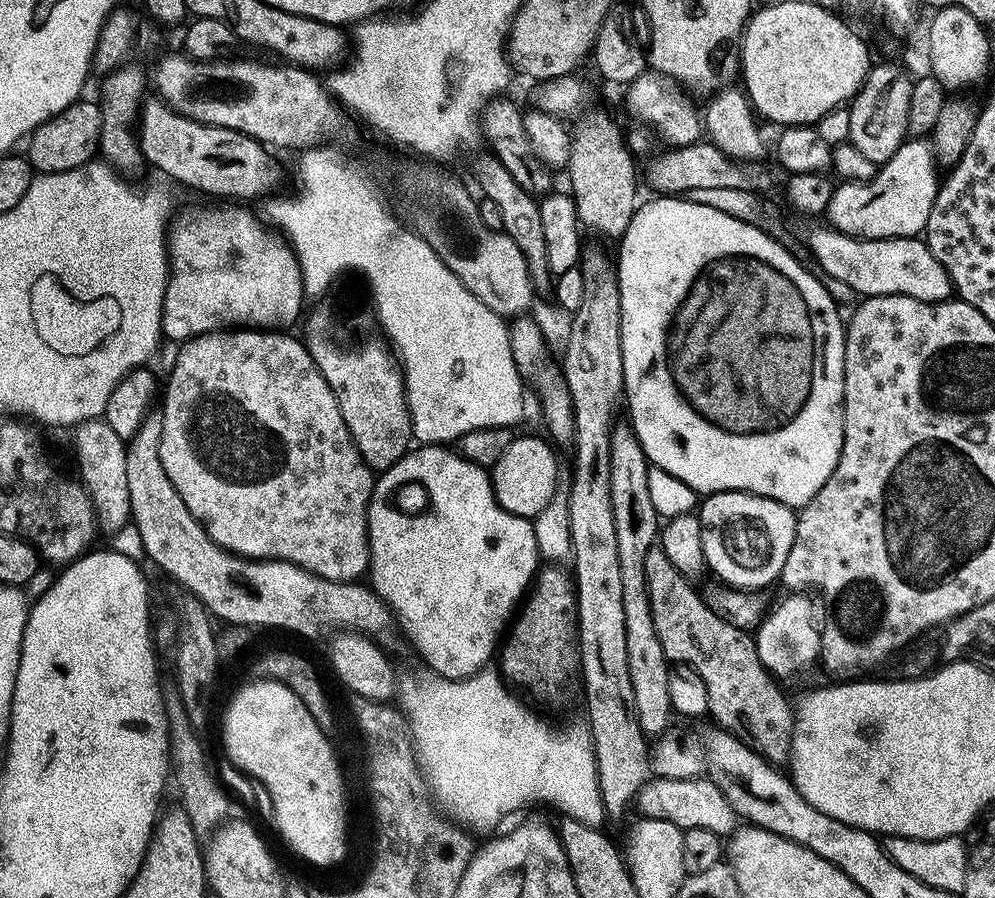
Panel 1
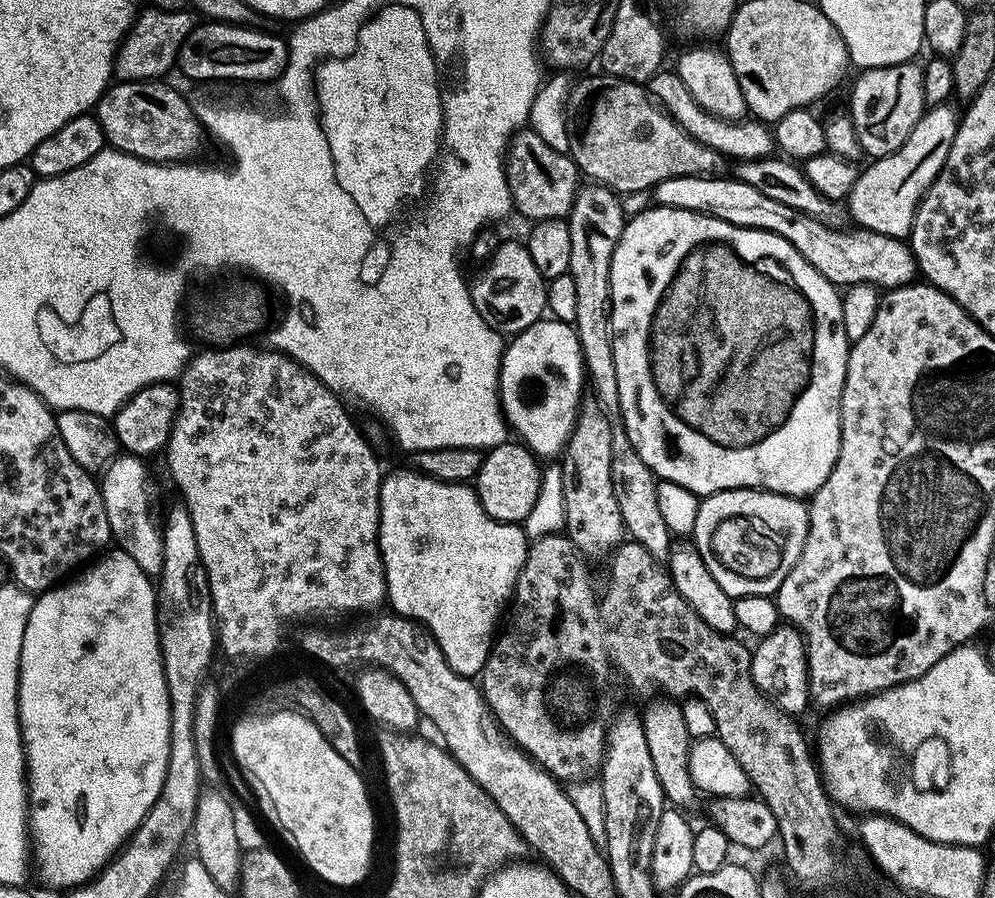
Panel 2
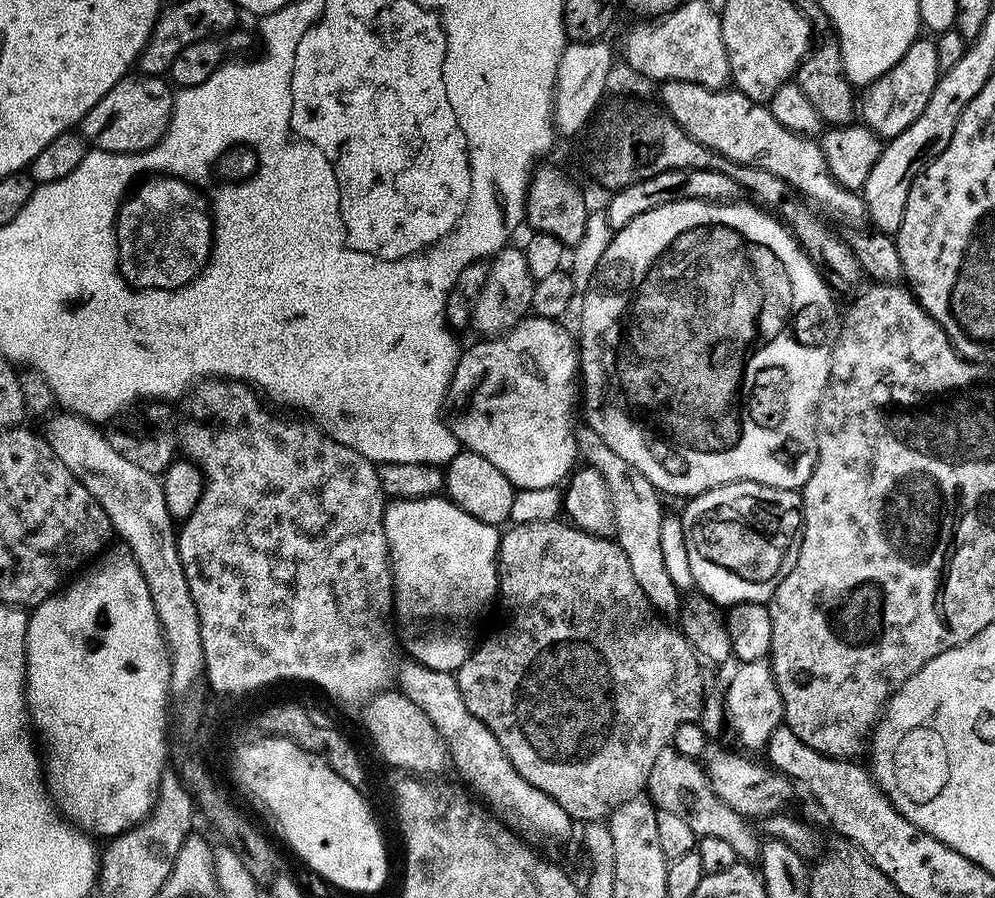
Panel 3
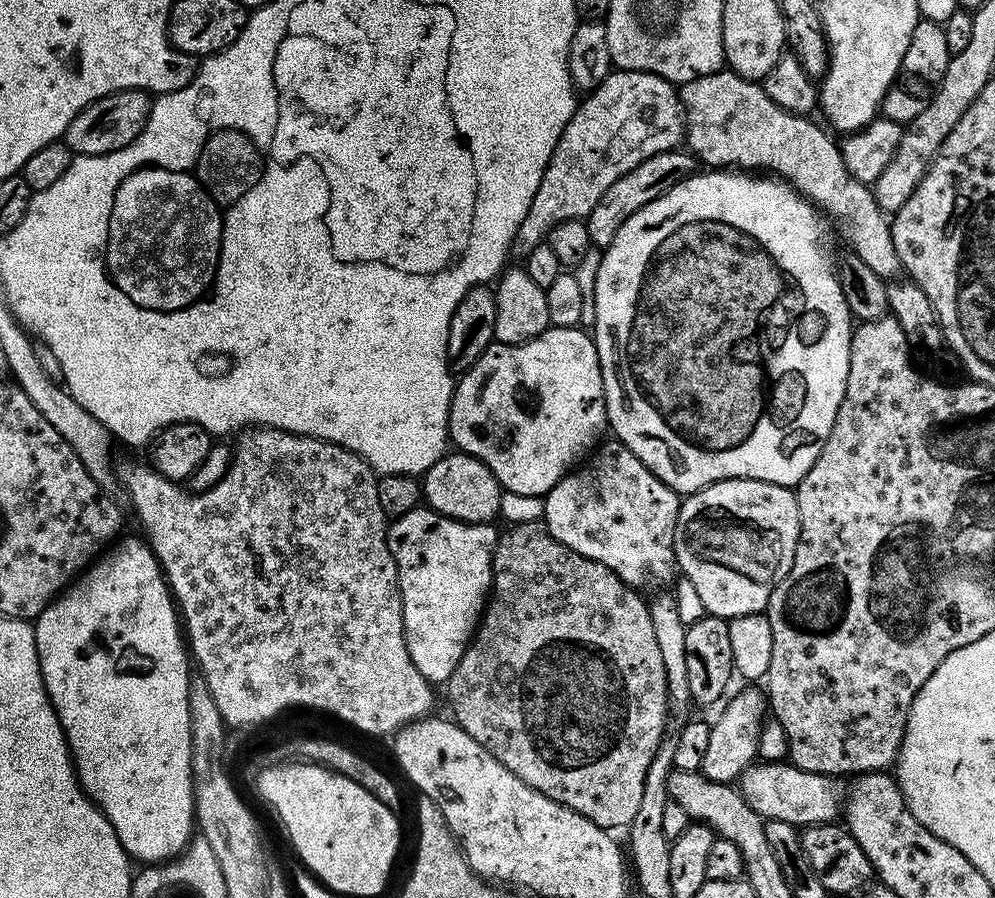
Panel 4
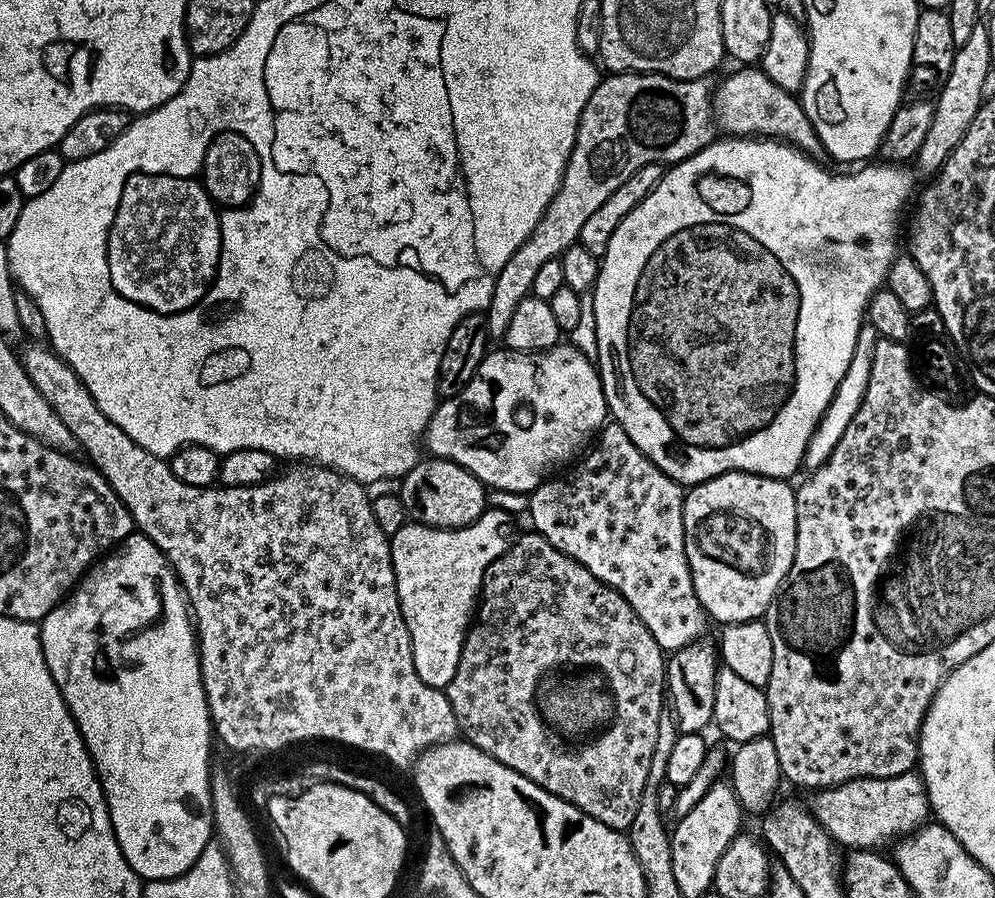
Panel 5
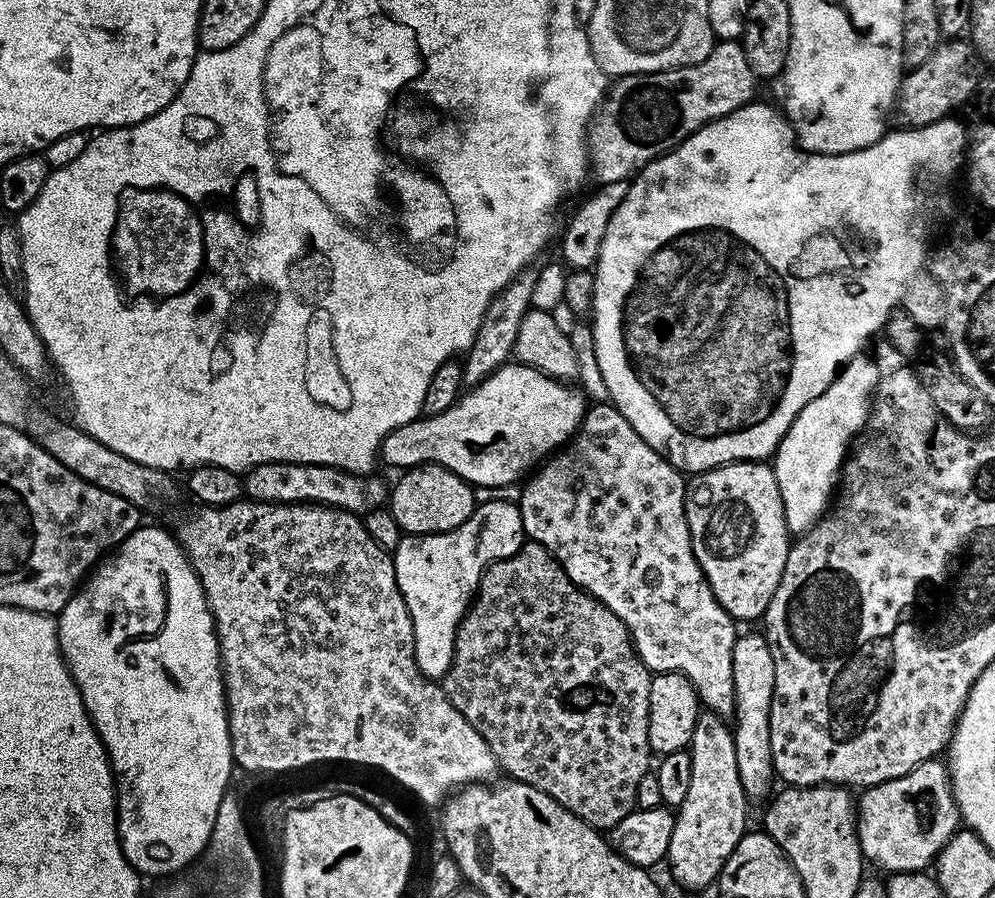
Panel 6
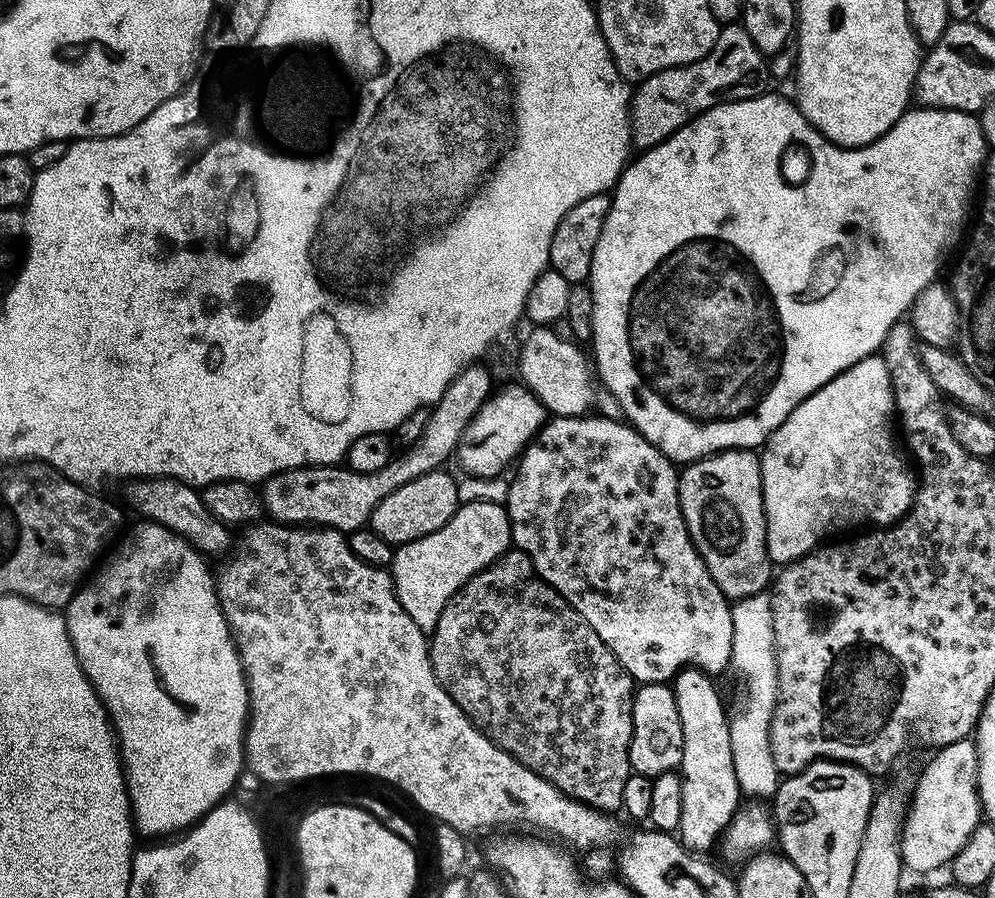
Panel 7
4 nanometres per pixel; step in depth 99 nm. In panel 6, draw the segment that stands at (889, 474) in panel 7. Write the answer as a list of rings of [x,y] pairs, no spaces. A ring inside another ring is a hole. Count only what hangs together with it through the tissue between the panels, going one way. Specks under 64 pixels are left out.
[[[871,355],[855,356],[836,373],[832,385],[800,411],[776,447],[774,471],[789,533],[807,532],[829,507],[850,445],[868,422],[879,377],[878,366]]]

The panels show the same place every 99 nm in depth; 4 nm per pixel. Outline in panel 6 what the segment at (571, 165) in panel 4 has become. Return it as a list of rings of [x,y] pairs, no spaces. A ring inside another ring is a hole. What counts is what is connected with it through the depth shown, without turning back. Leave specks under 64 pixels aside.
[[[720,40],[716,47],[713,48],[710,55],[702,62],[698,62],[694,66],[682,66],[674,70],[666,70],[665,72],[644,72],[641,76],[622,76],[619,77],[611,85],[611,88],[606,94],[606,99],[599,105],[598,111],[590,125],[588,134],[588,154],[590,157],[590,172],[593,177],[597,176],[599,183],[609,184],[610,182],[618,182],[619,180],[628,180],[635,177],[651,160],[657,160],[660,155],[671,152],[683,143],[688,136],[693,136],[700,128],[707,127],[714,120],[721,120],[724,116],[729,116],[734,110],[743,108],[745,104],[753,103],[756,92],[756,83],[758,77],[755,70],[752,68],[752,63],[748,61],[748,54],[740,40]],[[535,267],[524,268],[490,302],[482,318],[482,326],[478,326],[478,334],[474,342],[462,356],[465,385],[481,384],[486,377],[494,374],[501,366],[513,359],[512,351],[514,342],[518,342],[518,329],[522,326],[522,318],[526,318],[526,314],[532,308],[530,297],[536,279],[538,279],[538,271]]]

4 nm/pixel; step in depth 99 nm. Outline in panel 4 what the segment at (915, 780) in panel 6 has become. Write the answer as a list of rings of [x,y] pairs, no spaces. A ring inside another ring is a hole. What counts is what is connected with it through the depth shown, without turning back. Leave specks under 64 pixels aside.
[[[756,762],[745,769],[738,780],[742,798],[765,820],[777,820],[793,826],[830,824],[842,812],[842,796],[836,793],[837,781],[817,772],[807,772],[791,762]]]

